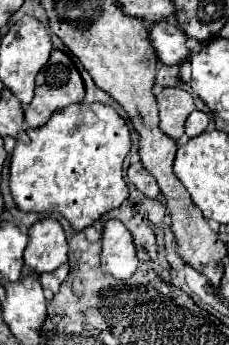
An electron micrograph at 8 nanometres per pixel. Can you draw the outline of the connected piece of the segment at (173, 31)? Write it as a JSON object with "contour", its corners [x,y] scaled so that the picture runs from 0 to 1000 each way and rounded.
{"contour":[[[729,58],[677,64],[677,70],[659,70],[642,99],[651,99],[651,122],[659,122],[686,168],[712,186],[764,191],[825,162],[825,145],[808,133],[817,104],[764,70],[738,70]]]}

